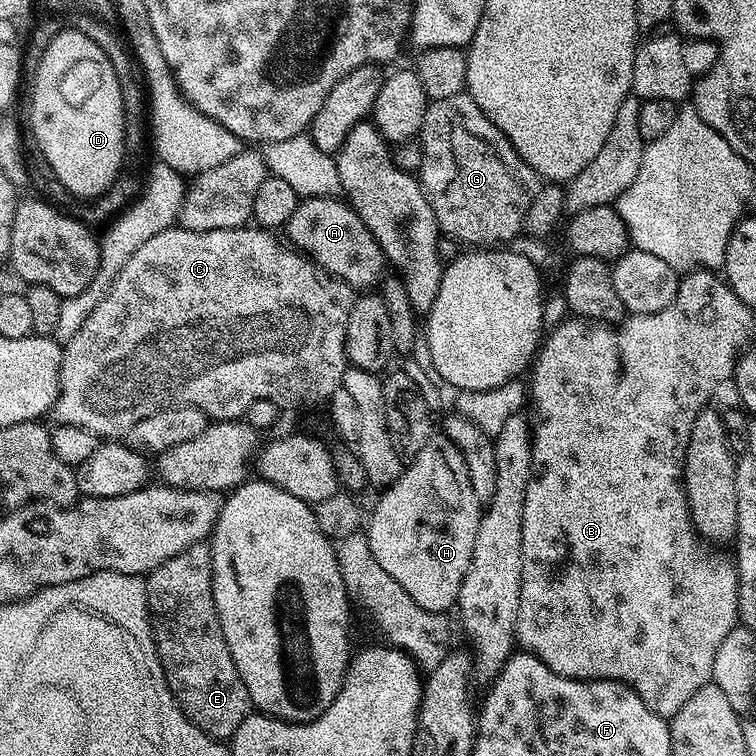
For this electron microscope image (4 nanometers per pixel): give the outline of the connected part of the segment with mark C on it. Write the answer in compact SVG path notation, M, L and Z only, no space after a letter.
M173 226L162 230L160 234L143 243L121 273L114 278L113 285L102 302L95 307L82 330L75 334L68 344L63 345L64 357L60 363L60 393L50 416L56 424L82 426L98 438L124 438L128 431L142 418L150 418L163 408L173 404L192 404L201 408L213 421L240 420L259 400L274 402L280 409L312 408L315 404L323 405L331 400L334 390L344 382L344 372L349 368L346 354L346 322L350 318L354 290L346 282L330 275L325 268L320 268L303 252L292 247L291 243L279 240L279 235L259 226L227 228L195 232L189 228Z

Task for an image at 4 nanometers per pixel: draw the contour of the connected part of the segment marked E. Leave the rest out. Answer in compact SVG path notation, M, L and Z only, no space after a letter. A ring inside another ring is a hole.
M204 542L190 546L182 550L182 554L162 562L162 566L147 573L146 598L148 615L152 621L152 637L156 639L156 653L164 671L164 681L168 683L176 704L184 711L184 716L191 724L201 728L212 739L231 741L247 725L244 723L247 722L248 715L254 712L254 705L238 674L238 666L234 666L230 646L226 646L226 638L218 622L218 610L214 606L212 589L211 547Z

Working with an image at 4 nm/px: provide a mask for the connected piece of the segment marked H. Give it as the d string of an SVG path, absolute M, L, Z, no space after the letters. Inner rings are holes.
M434 434L422 446L422 450L405 467L402 475L392 485L379 493L380 501L372 508L372 517L366 520L366 537L370 552L378 565L403 587L423 610L447 613L448 607L460 599L462 582L470 570L474 554L474 538L482 515L482 505L470 486L470 474L466 462L448 437Z

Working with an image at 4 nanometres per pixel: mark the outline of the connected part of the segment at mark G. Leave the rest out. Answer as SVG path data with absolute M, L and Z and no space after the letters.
M467 91L454 94L454 98L438 98L431 101L422 118L418 139L422 146L422 166L418 173L418 179L434 210L434 218L438 218L438 226L443 235L451 237L464 246L504 246L523 233L526 210L530 210L530 202L534 202L534 194L538 194L538 190L542 186L541 177L537 176L536 171L516 153L514 146L506 138L506 134L502 134L502 130L498 130L498 126L494 126L494 122L490 122L490 118L486 118L486 114L482 114L482 110L478 110L478 102L474 102L474 98L470 98Z

